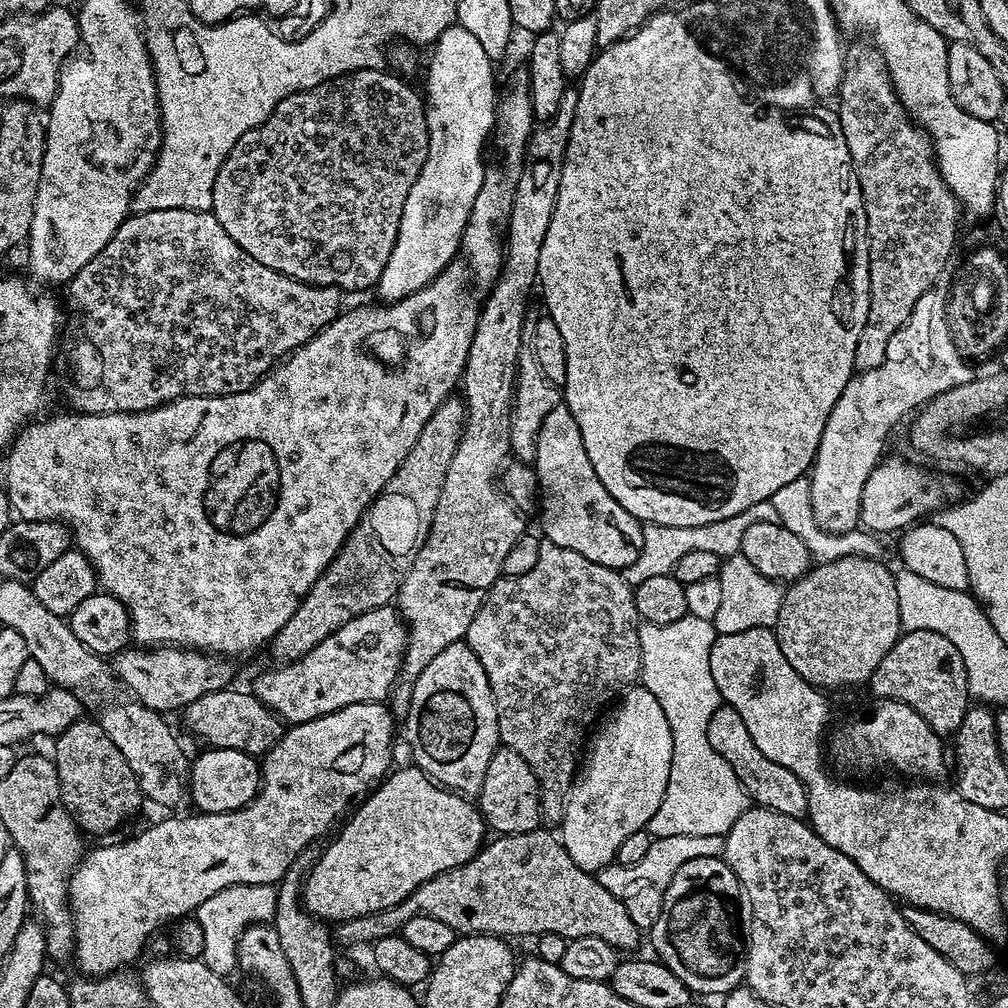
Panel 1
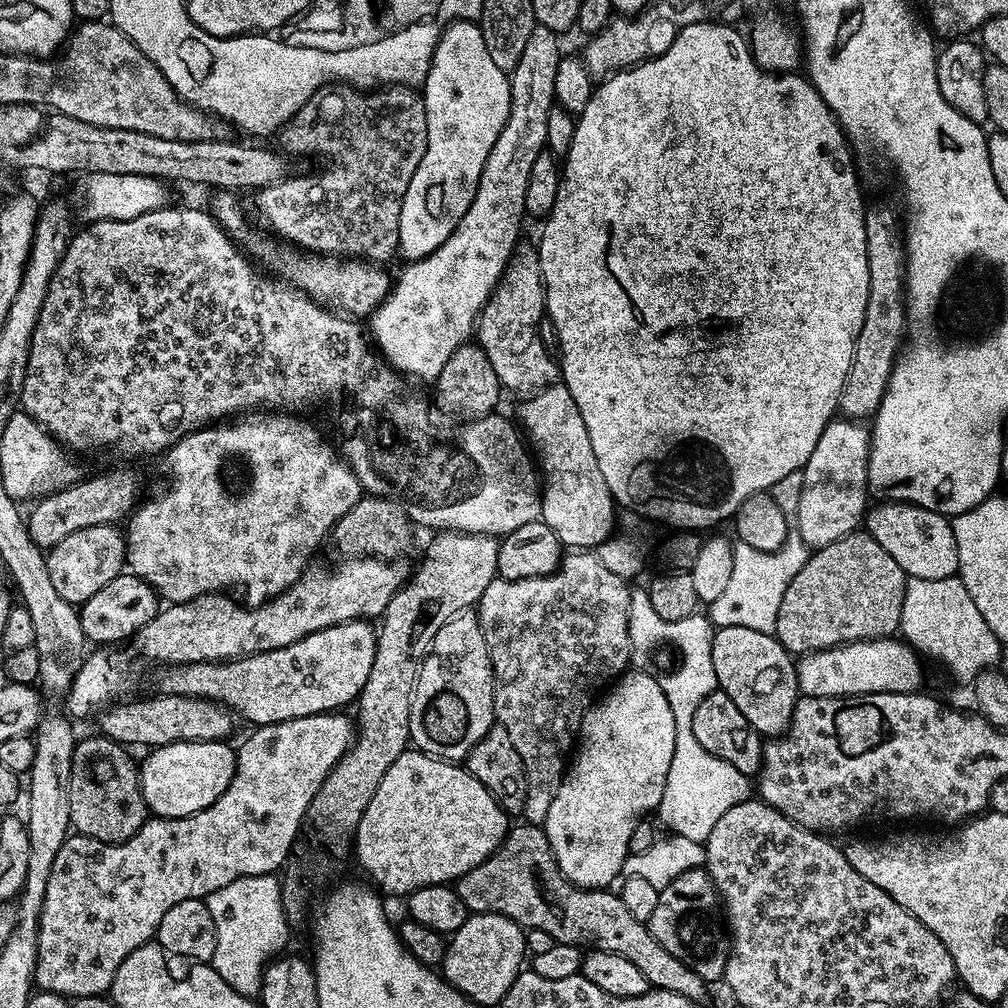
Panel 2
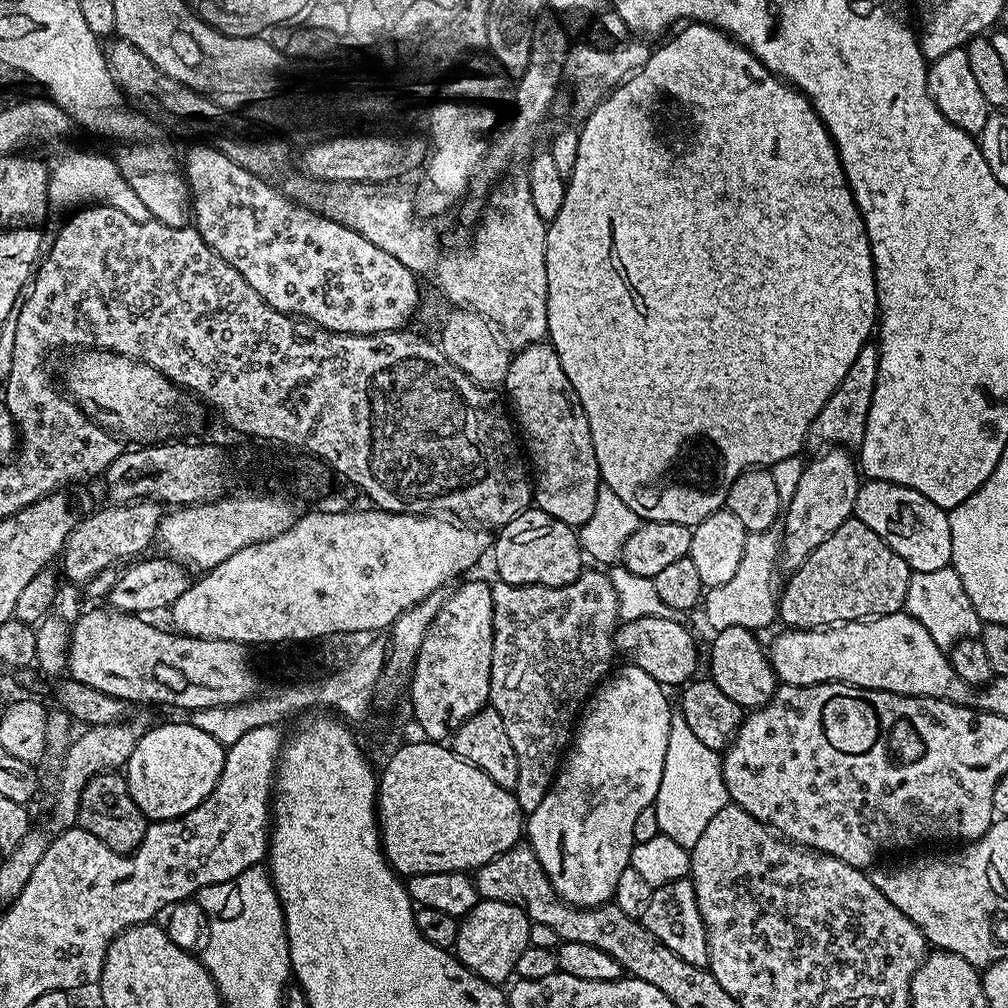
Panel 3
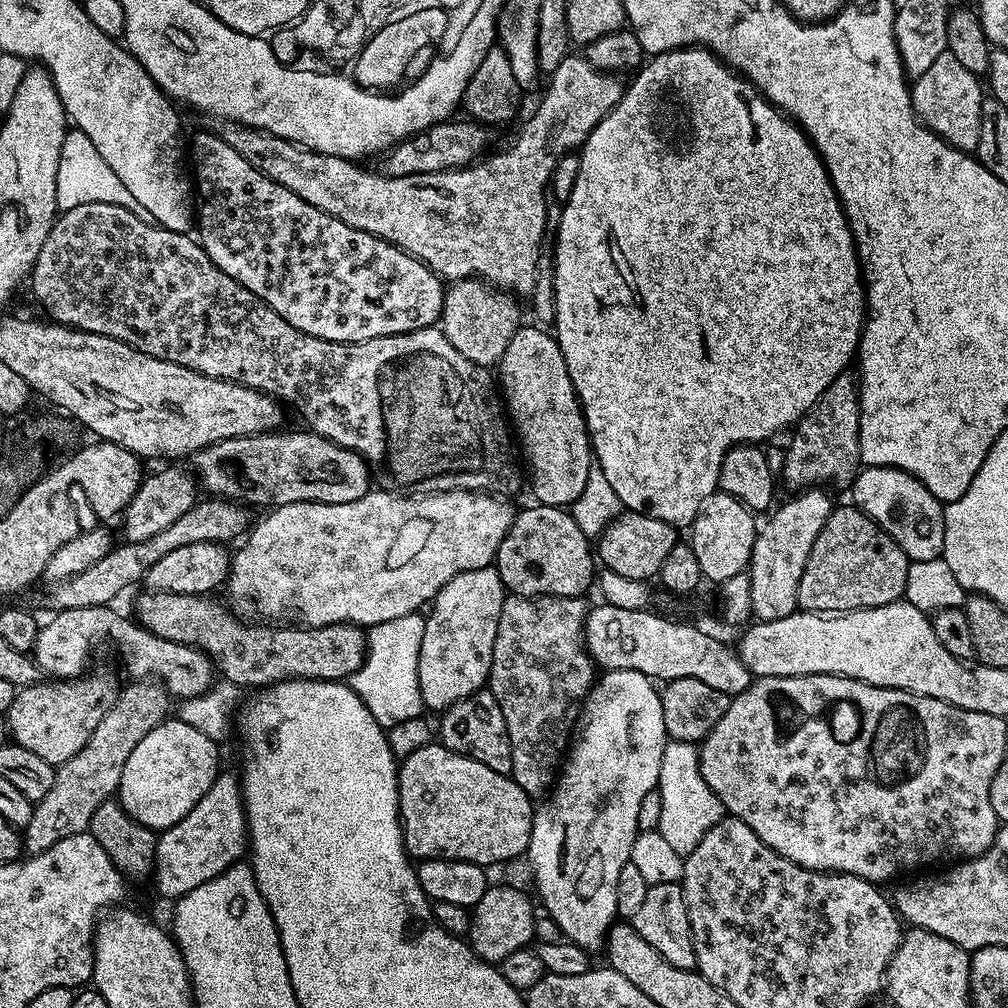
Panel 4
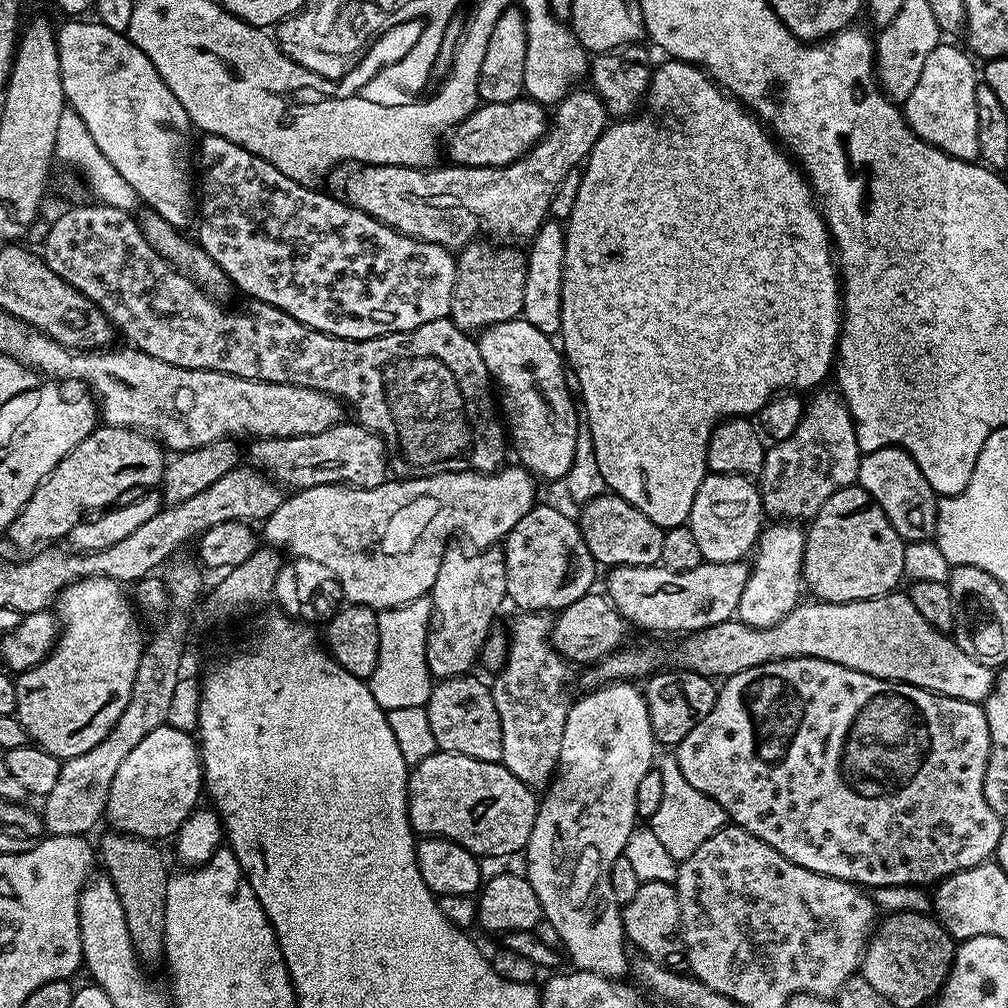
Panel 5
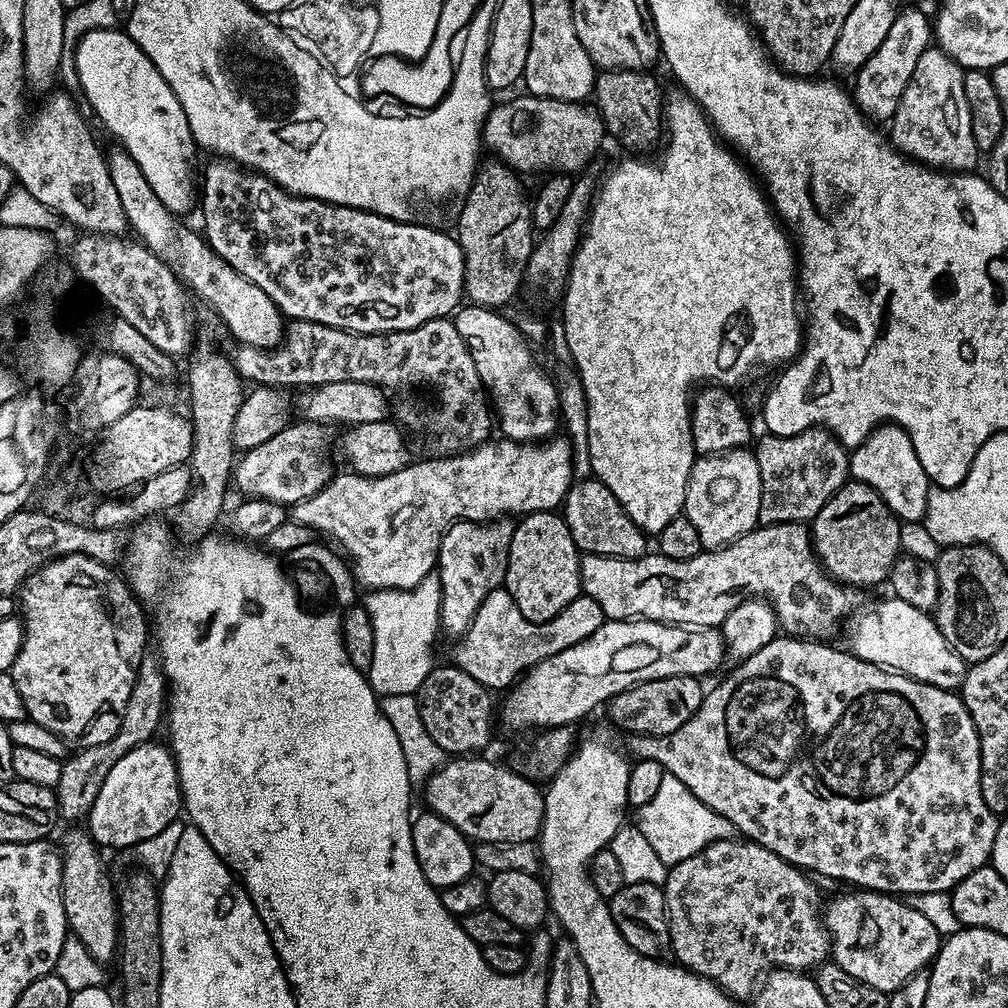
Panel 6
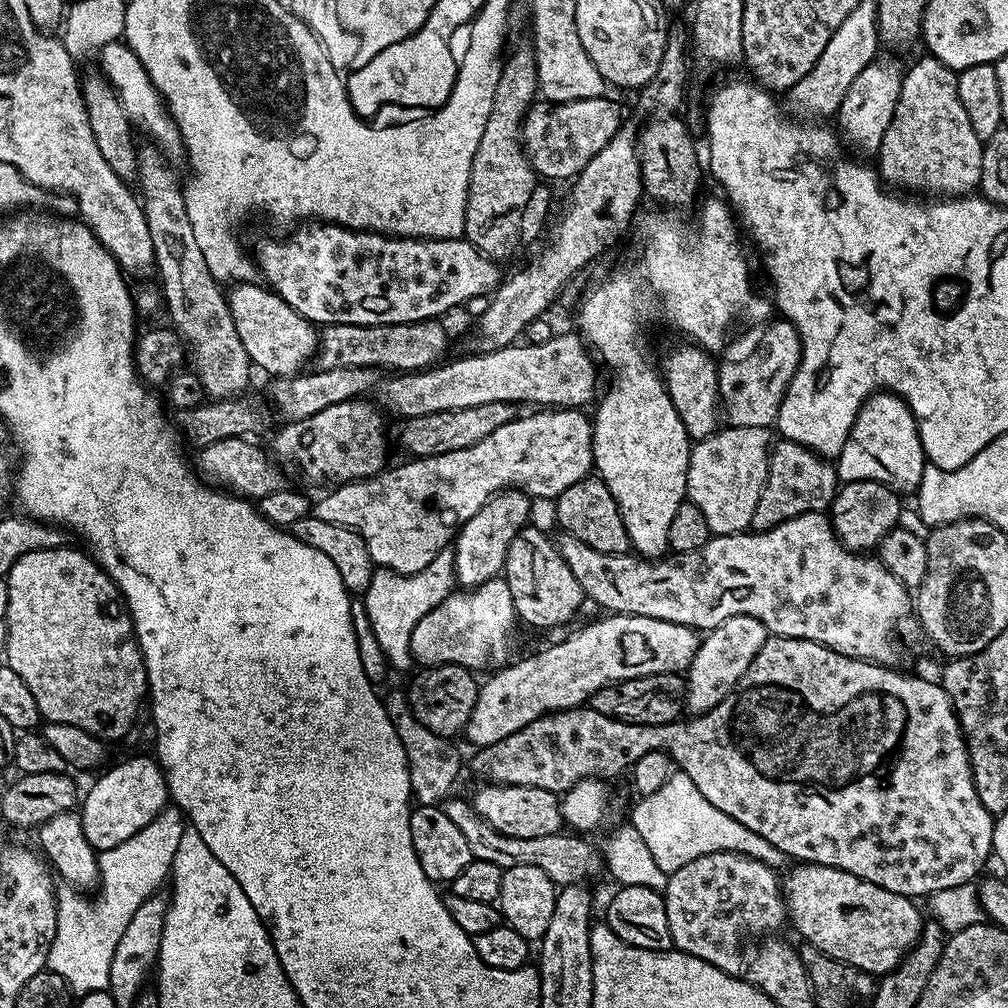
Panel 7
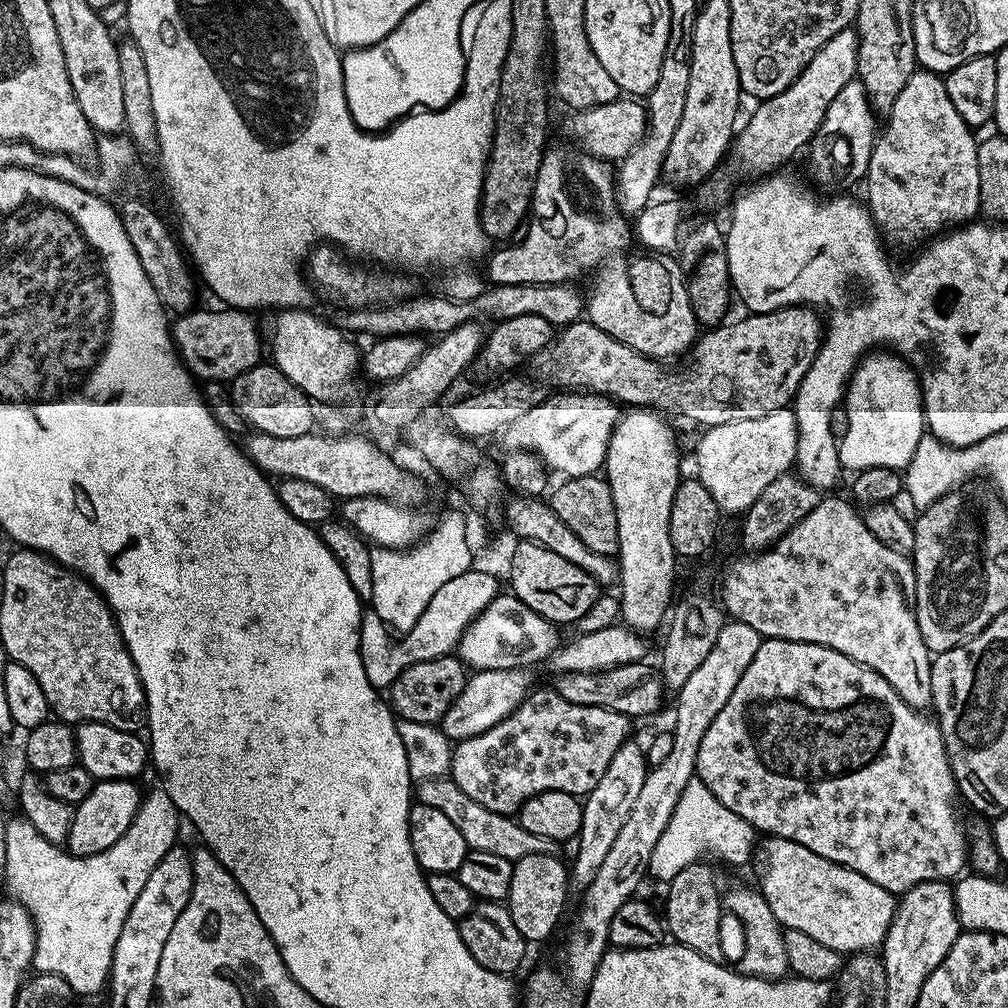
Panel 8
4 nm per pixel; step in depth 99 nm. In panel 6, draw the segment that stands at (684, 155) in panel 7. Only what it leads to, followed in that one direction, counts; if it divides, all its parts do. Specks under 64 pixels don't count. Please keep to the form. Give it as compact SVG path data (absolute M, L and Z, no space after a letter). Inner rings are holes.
M614 68L596 77L594 107L604 119L607 135L628 148L652 148L662 140L665 97L662 92L660 96L660 84L652 74L638 68Z

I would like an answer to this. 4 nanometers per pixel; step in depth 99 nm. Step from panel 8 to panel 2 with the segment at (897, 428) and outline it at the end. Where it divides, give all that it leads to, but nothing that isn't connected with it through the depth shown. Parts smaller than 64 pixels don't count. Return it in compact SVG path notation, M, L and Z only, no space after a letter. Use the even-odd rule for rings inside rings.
M880 502L866 512L866 530L902 566L905 577L914 579L950 578L959 573L958 546L954 538L952 521L934 510L926 510L917 504Z

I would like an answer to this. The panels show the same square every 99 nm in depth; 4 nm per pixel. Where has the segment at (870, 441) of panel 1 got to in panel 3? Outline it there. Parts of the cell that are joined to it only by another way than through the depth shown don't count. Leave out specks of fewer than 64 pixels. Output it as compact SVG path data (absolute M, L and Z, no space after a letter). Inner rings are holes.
M832 446L821 456L810 459L804 465L804 473L799 479L794 496L788 500L782 512L782 564L788 570L799 568L801 562L808 557L842 522L853 519L854 498L858 498L858 490L862 483L857 461L851 451L839 446Z

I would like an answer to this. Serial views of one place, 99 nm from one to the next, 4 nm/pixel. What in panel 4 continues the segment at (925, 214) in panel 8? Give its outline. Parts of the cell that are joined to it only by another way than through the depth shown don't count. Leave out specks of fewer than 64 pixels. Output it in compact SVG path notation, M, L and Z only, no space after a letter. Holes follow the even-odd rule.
M946 51L938 54L938 59L930 65L926 74L915 77L910 87L917 118L946 143L963 152L975 153L981 133L982 104L986 97L981 77L966 70L954 54Z

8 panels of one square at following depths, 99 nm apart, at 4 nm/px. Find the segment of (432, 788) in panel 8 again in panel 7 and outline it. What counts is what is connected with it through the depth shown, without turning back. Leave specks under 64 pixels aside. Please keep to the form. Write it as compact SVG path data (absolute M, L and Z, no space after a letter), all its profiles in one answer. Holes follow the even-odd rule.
M448 798L443 801L442 807L446 818L462 830L466 837L466 842L470 842L470 850L473 857L482 862L494 862L494 866L499 868L509 868L510 866L534 865L538 869L544 870L549 878L559 887L567 884L583 883L588 876L594 875L597 871L603 873L606 865L601 851L596 849L578 834L570 832L559 832L554 835L546 835L537 838L510 838L509 835L502 834L490 826L476 813L471 803L467 799L452 800Z

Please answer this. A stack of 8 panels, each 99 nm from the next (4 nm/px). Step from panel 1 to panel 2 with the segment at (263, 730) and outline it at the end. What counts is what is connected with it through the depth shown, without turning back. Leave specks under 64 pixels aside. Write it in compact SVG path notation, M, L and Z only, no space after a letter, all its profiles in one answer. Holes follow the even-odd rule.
M155 694L149 700L129 698L117 702L99 713L99 731L117 744L148 744L149 749L161 748L174 742L227 741L232 732L234 713L216 700L205 700L202 696L165 696Z

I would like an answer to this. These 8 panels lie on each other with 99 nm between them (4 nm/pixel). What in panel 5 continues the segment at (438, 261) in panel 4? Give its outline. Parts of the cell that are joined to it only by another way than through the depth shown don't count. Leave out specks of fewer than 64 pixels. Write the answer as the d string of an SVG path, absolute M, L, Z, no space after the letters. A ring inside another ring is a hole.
M573 90L555 105L554 111L550 116L550 127L544 136L541 138L534 147L532 147L521 160L515 160L510 162L505 168L466 168L463 166L447 166L448 168L435 168L435 166L429 167L427 170L422 168L406 168L402 164L358 164L355 162L349 163L347 166L340 166L331 173L330 179L332 179L333 193L338 194L339 199L343 200L345 204L351 204L353 208L362 210L366 214L370 214L374 219L380 220L386 226L390 226L395 232L400 232L403 236L409 236L415 240L425 240L431 244L437 244L443 248L449 250L459 250L465 248L467 244L473 243L477 239L476 236L479 232L485 232L485 237L496 238L492 236L513 236L516 240L527 241L533 237L536 232L545 224L545 221L549 219L551 213L551 199L554 197L554 192L558 187L558 182L561 182L562 178L566 177L566 174L570 170L580 168L584 161L587 160L590 150L594 146L594 142L598 142L598 138L604 132L605 128L610 123L610 117L608 112L604 109L604 104L595 92L591 90Z

